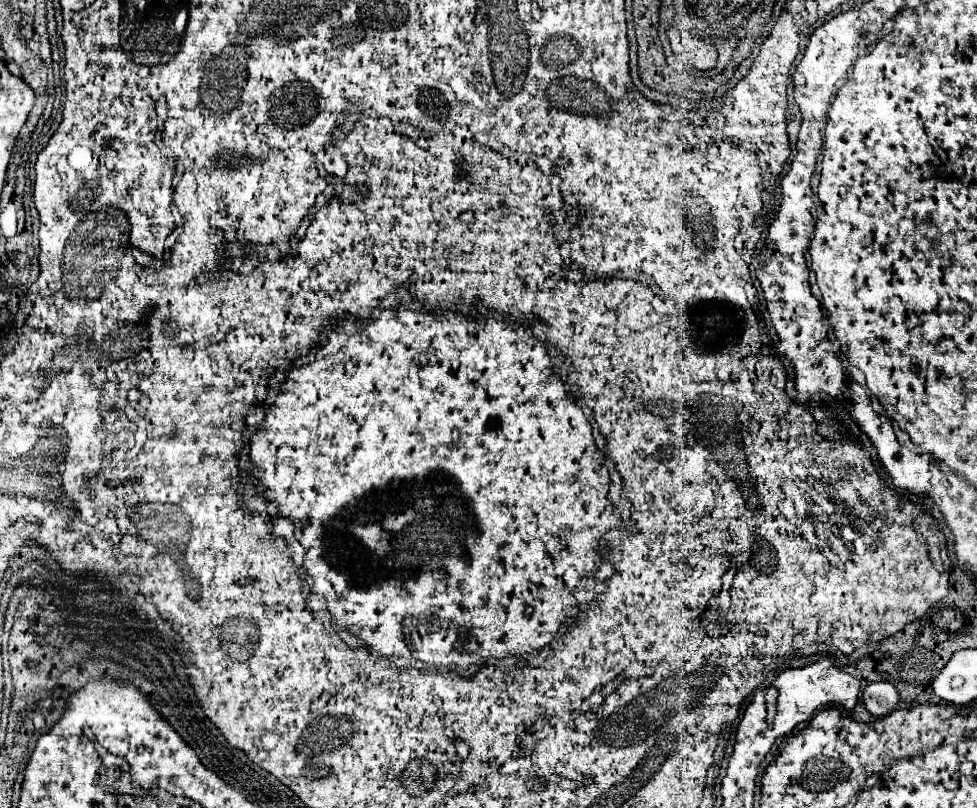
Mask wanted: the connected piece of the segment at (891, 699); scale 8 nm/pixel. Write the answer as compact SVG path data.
M887 681L869 683L863 689L863 703L873 717L883 717L895 709L895 705L899 703L899 693Z

